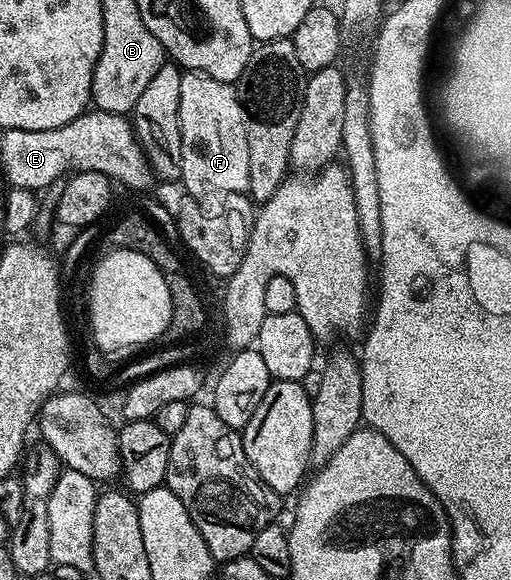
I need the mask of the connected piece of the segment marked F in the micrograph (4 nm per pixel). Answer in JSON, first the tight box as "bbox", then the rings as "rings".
{"bbox":[180,71,250,211],"rings":[[[188,71],[182,79],[180,96],[180,134],[182,135],[182,155],[180,156],[180,181],[183,192],[203,205],[209,211],[221,208],[220,201],[231,193],[247,194],[250,183],[250,147],[246,143],[249,118],[246,106],[236,92],[235,84],[219,81],[205,73]]]}

